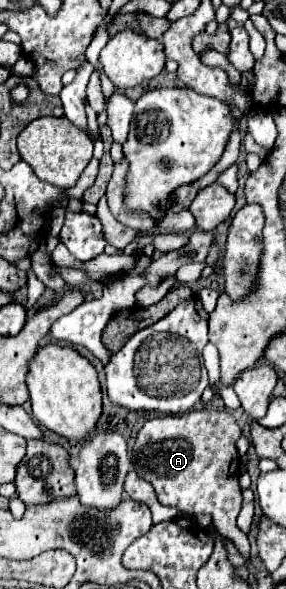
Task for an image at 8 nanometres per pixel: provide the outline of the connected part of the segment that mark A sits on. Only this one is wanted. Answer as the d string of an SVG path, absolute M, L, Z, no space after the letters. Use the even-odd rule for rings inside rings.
M200 409L182 415L154 417L144 423L134 443L132 465L136 473L152 483L158 501L172 505L188 515L210 513L214 529L232 539L246 555L250 566L250 541L236 527L236 517L242 505L242 491L238 485L238 451L236 439L242 435L236 419L228 411Z

